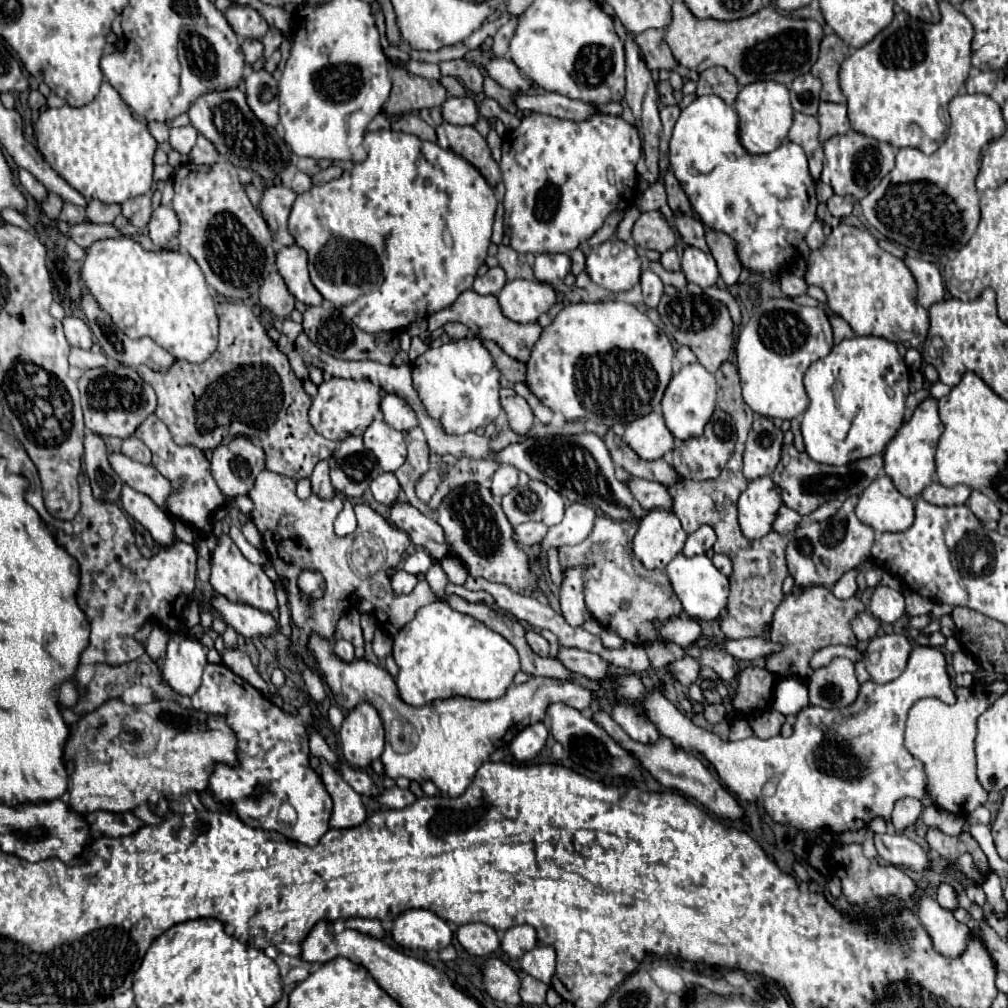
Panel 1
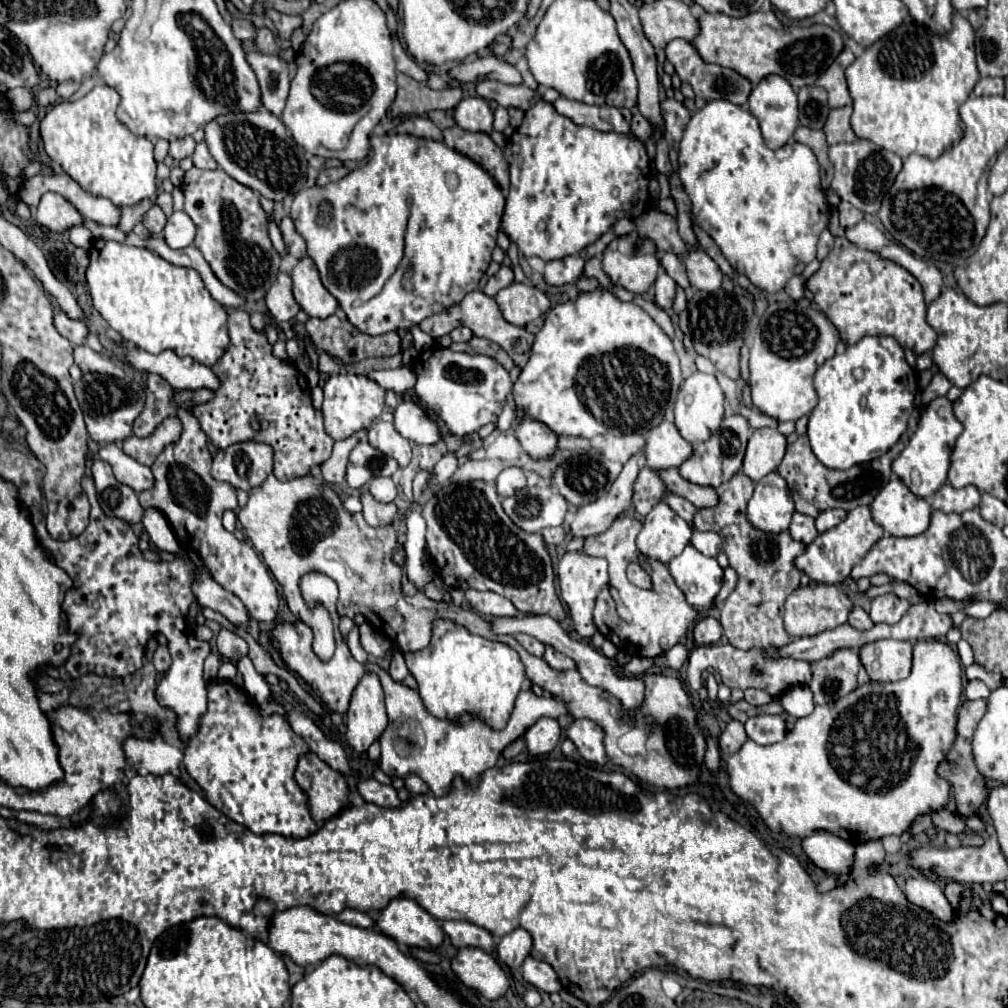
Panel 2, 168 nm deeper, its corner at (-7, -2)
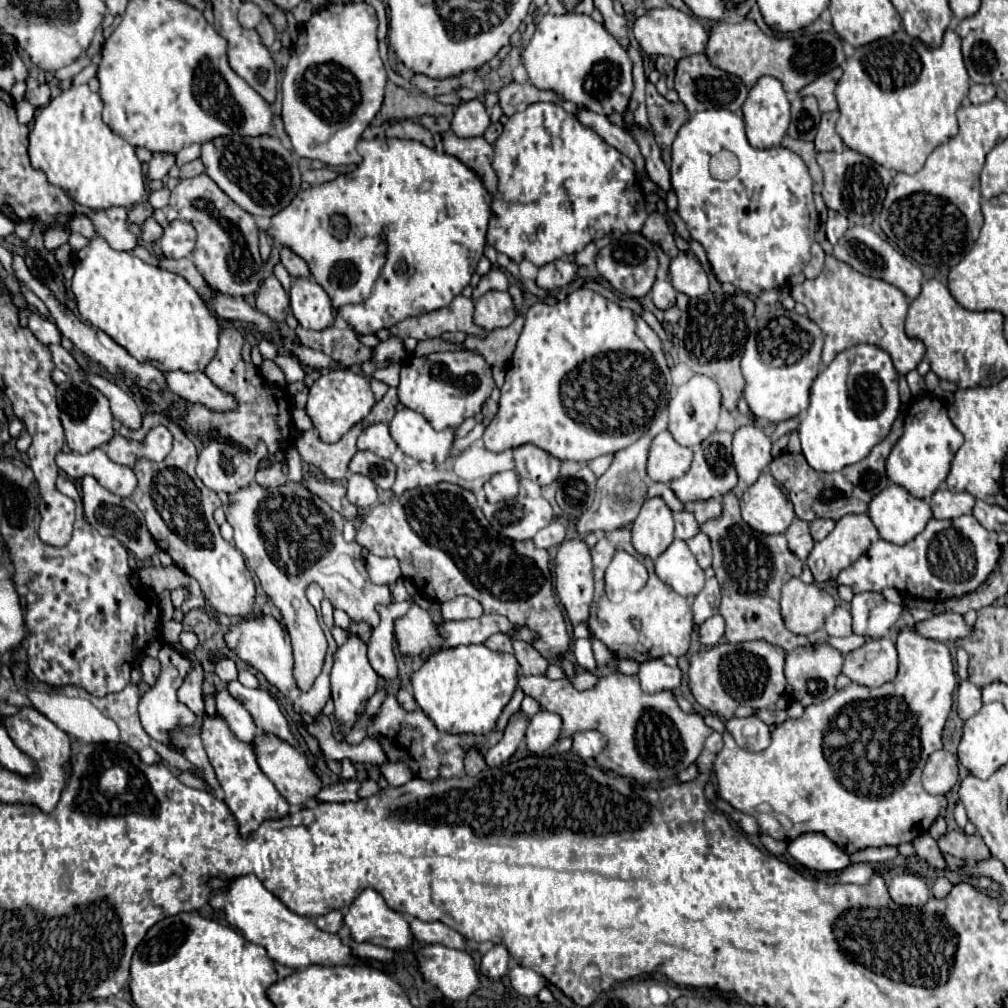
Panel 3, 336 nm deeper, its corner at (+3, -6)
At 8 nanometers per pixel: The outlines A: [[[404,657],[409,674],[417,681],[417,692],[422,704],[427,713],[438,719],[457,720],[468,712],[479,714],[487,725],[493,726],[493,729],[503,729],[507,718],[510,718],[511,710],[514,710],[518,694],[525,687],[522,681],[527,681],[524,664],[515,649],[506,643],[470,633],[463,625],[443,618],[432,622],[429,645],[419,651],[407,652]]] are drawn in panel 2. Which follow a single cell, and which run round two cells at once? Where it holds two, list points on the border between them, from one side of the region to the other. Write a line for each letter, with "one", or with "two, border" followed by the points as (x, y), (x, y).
A: one

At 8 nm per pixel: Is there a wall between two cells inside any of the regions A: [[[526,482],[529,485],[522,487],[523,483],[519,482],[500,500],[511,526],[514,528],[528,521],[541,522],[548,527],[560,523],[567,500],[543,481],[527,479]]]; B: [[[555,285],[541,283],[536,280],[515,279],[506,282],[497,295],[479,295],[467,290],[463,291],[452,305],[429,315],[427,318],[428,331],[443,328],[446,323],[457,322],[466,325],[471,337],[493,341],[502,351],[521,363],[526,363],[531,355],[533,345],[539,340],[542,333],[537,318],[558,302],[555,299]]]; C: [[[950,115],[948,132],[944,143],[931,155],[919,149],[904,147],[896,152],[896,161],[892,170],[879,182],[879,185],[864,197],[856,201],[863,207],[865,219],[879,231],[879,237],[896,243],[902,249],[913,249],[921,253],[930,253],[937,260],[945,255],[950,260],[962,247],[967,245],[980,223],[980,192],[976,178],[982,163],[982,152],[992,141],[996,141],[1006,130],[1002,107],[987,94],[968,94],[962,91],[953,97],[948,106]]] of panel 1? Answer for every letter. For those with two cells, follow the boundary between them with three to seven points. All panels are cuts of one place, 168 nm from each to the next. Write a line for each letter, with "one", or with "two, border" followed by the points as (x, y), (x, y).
A: one
B: two, border (496, 295), (500, 310), (508, 318), (517, 322), (535, 322)
C: one

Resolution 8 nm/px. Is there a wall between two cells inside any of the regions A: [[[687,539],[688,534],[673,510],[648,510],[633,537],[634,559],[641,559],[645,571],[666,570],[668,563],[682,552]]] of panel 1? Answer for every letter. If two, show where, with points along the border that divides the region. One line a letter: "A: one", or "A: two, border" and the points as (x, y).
A: one

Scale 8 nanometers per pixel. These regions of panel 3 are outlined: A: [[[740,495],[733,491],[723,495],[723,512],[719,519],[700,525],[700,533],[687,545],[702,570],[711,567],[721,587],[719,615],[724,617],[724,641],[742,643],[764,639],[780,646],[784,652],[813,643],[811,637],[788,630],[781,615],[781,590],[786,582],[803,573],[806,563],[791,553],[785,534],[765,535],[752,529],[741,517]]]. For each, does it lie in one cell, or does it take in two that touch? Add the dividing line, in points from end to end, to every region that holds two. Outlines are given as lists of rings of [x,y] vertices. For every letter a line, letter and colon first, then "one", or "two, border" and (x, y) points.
A: two, border (700, 532), (703, 532), (710, 541), (712, 550), (711, 565)

